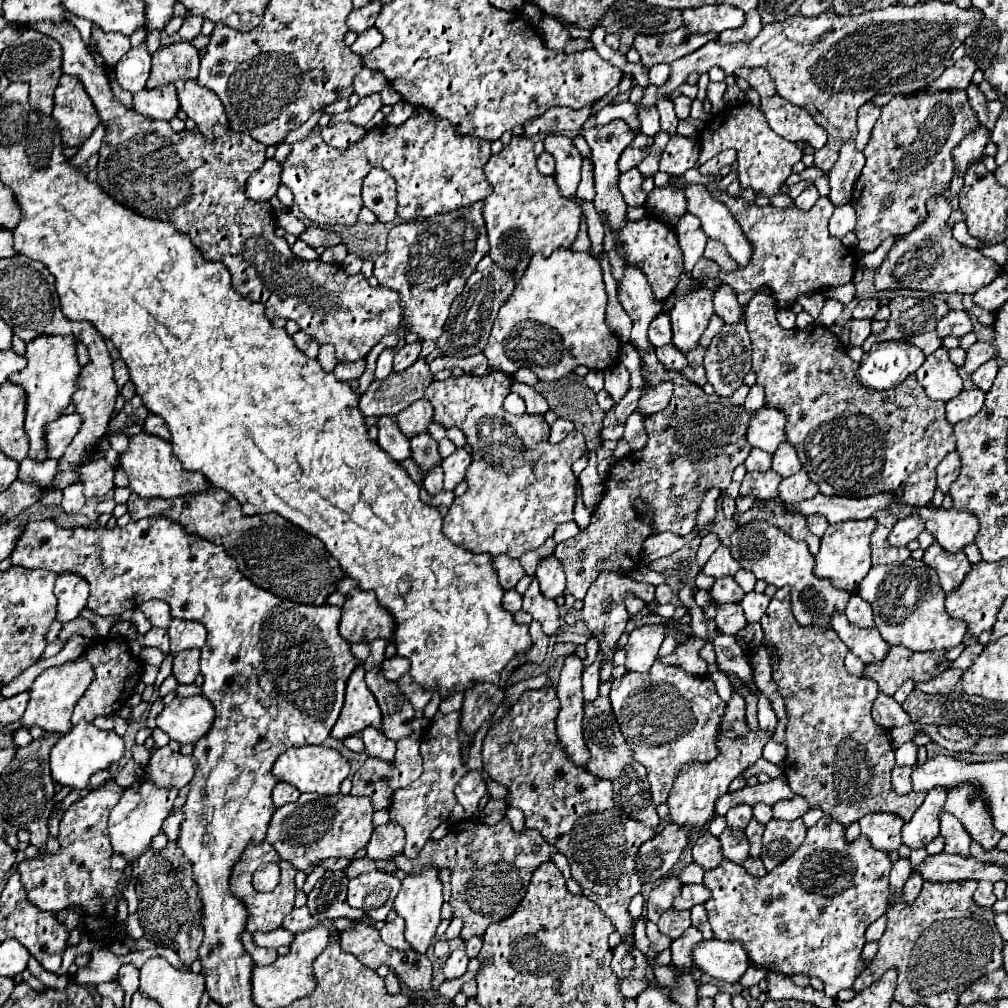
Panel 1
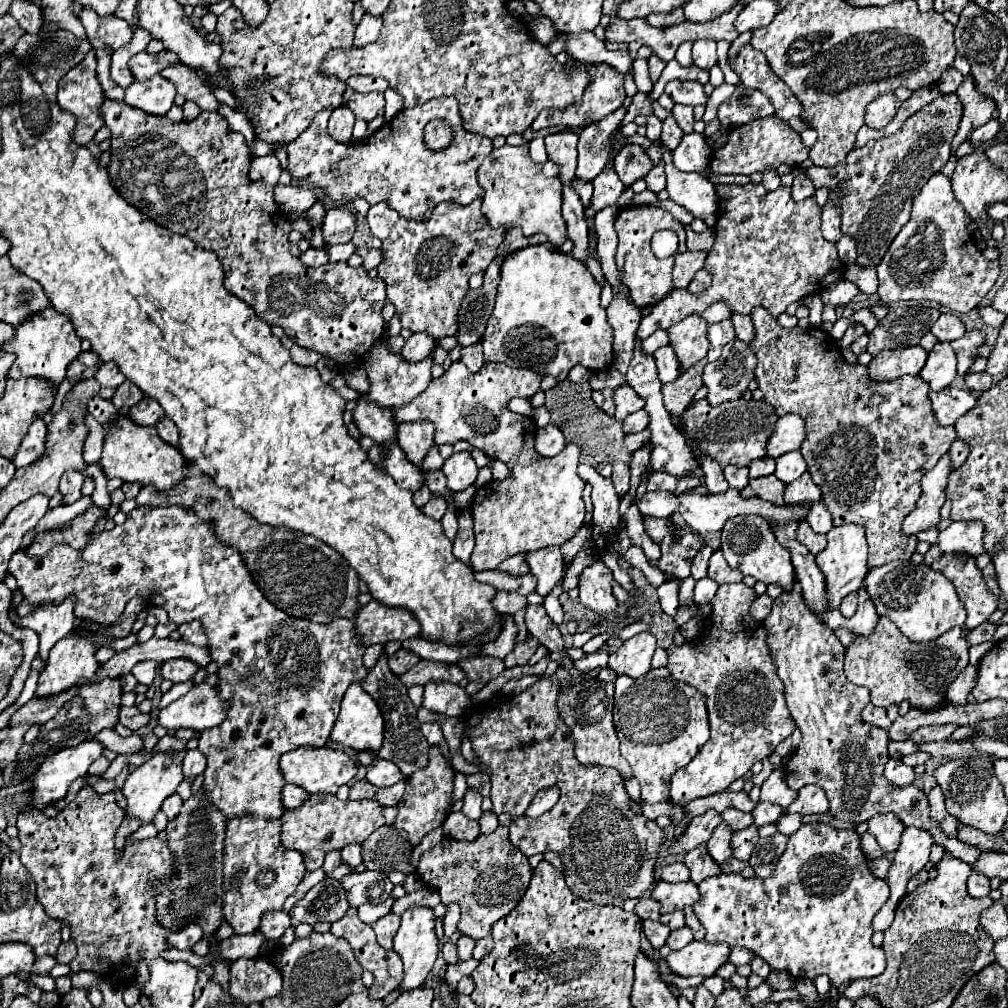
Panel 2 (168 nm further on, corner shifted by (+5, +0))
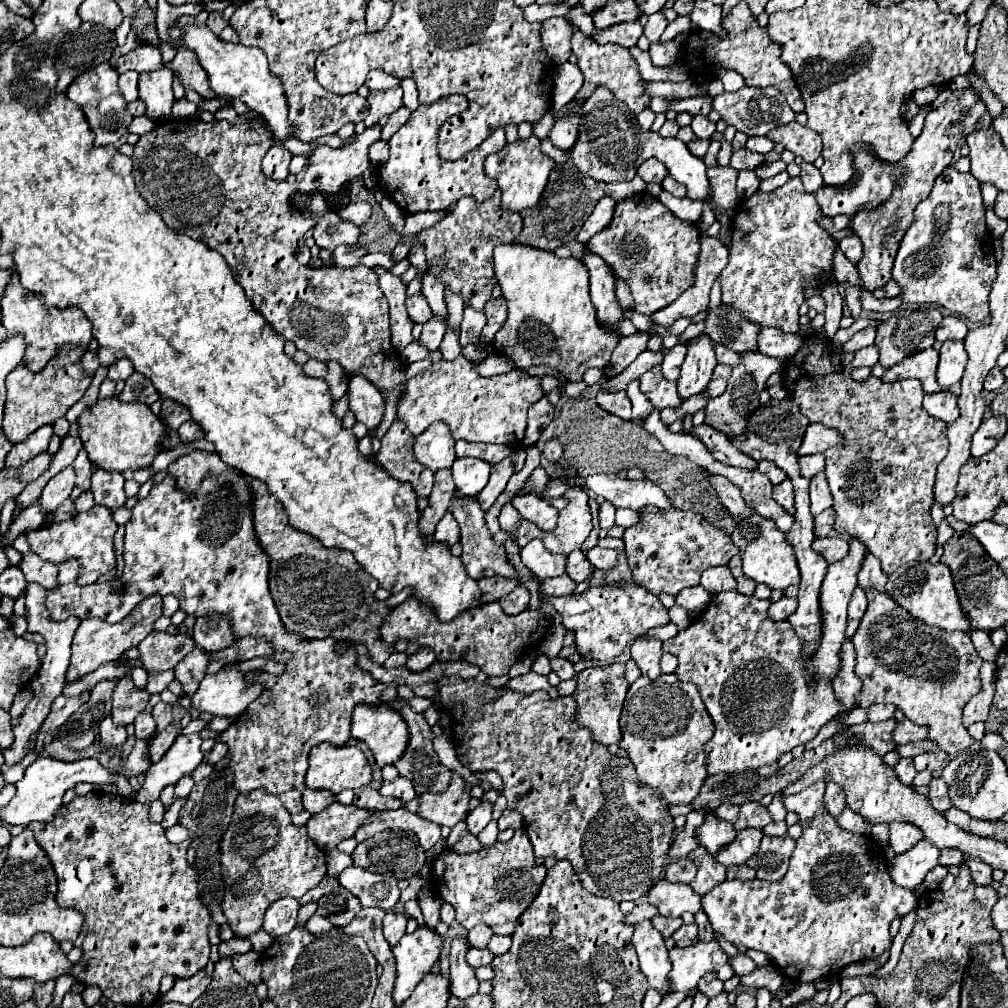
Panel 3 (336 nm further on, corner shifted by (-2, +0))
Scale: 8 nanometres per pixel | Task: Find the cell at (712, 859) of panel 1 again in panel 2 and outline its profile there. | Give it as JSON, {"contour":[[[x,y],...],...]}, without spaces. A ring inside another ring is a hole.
{"contour":[[[705,844],[689,850],[689,854],[685,854],[685,864],[687,864],[687,868],[691,870],[691,880],[693,880],[695,884],[699,884],[699,882],[703,882],[705,878],[715,876],[715,874],[721,872],[719,864],[709,856]]]}

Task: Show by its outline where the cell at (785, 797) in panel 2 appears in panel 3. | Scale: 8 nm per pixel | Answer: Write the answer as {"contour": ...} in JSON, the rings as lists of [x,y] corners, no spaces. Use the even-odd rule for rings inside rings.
{"contour":[[[816,782],[796,796],[782,796],[786,810],[798,812],[802,826],[802,836],[796,840],[790,868],[782,880],[726,880],[702,896],[702,908],[714,932],[720,932],[730,942],[764,952],[790,980],[799,980],[802,976],[806,983],[826,975],[834,976],[852,962],[878,958],[892,944],[888,932],[892,920],[906,916],[906,912],[918,904],[912,890],[892,882],[882,846],[870,836],[846,832],[838,826],[836,818],[828,814],[824,808],[824,790],[826,782]]]}

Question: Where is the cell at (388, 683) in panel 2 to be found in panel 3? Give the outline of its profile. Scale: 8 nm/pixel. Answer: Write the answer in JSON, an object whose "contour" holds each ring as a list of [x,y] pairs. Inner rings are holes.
{"contour":[[[388,684],[388,690],[384,692],[384,700],[392,702],[392,706],[400,706],[400,714],[404,716],[404,720],[408,720],[408,730],[410,730],[408,754],[404,754],[404,758],[400,758],[400,762],[394,764],[398,768],[400,776],[408,778],[414,784],[414,790],[418,794],[424,794],[424,792],[444,792],[448,788],[448,784],[450,784],[452,772],[438,760],[438,756],[436,756],[436,752],[432,748],[434,734],[432,734],[428,722],[424,720],[422,714],[416,714],[412,710],[408,710],[408,706],[404,706],[404,700],[400,700],[398,694],[396,694],[396,684]]]}

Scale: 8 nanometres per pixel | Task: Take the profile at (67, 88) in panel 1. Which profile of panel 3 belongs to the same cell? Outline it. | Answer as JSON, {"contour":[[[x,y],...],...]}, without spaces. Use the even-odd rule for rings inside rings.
{"contour":[[[100,64],[96,66],[96,70],[88,70],[84,74],[80,74],[80,78],[76,78],[76,82],[72,82],[72,86],[68,88],[68,98],[76,104],[82,106],[88,124],[92,128],[92,132],[96,134],[96,140],[100,144],[100,140],[104,140],[102,144],[116,144],[126,132],[128,126],[132,122],[132,114],[126,110],[128,102],[122,98],[122,92],[118,88],[118,74],[110,68],[110,64]]]}

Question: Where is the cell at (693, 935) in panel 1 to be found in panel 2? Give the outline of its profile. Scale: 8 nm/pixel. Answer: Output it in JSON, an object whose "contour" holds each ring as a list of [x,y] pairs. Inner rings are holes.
{"contour":[[[683,926],[683,928],[673,930],[673,932],[669,934],[669,938],[667,938],[667,946],[675,952],[675,950],[681,950],[683,946],[687,946],[691,940],[693,940],[693,932],[691,932],[687,926]]]}

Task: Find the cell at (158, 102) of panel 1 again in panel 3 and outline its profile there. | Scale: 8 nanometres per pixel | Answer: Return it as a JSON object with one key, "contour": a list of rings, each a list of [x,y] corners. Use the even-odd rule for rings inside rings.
{"contour":[[[168,66],[156,72],[140,74],[140,100],[146,102],[148,116],[154,120],[166,120],[172,116],[174,92],[172,92],[172,70]]]}

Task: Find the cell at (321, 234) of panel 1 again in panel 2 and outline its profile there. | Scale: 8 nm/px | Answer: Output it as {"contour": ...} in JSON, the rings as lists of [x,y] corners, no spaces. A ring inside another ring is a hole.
{"contour":[[[331,208],[327,212],[327,218],[323,220],[323,226],[321,226],[321,236],[323,236],[325,248],[349,242],[353,232],[355,232],[355,218],[353,218],[351,210]]]}

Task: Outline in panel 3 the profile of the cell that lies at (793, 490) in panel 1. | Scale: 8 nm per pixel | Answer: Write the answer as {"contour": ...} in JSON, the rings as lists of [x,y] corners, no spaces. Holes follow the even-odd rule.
{"contour":[[[820,472],[810,482],[810,502],[812,502],[812,516],[818,516],[822,510],[832,506],[832,494],[826,482],[826,474]]]}

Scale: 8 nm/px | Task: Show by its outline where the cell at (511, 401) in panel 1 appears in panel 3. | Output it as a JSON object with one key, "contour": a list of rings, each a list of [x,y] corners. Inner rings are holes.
{"contour":[[[540,398],[536,404],[532,404],[530,410],[528,410],[526,436],[522,440],[522,446],[518,446],[516,450],[522,450],[524,446],[530,446],[530,444],[538,442],[542,430],[550,424],[552,418],[554,418],[554,406],[548,402],[548,398]]]}

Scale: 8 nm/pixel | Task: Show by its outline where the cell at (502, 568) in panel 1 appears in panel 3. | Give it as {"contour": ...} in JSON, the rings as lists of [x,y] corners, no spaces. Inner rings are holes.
{"contour":[[[562,574],[560,578],[550,578],[548,582],[542,582],[540,586],[540,592],[544,594],[550,594],[550,596],[568,596],[574,592],[578,584],[572,582],[572,578],[568,578],[566,574]]]}

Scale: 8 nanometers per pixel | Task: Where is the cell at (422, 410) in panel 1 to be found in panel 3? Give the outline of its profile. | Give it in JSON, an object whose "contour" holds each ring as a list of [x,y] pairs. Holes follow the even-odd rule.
{"contour":[[[434,422],[424,434],[420,434],[414,444],[414,454],[416,460],[420,460],[432,472],[450,468],[456,454],[454,454],[454,438],[450,434],[448,424]]]}

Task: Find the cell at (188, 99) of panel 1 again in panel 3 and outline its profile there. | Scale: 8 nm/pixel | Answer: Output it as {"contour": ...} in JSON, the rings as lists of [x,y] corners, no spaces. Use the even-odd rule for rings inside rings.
{"contour":[[[180,46],[174,60],[170,62],[172,72],[176,72],[184,84],[184,88],[192,88],[196,90],[202,98],[214,98],[216,94],[212,94],[212,88],[208,86],[208,76],[204,74],[204,68],[200,66],[196,54],[192,54],[192,50]]]}

